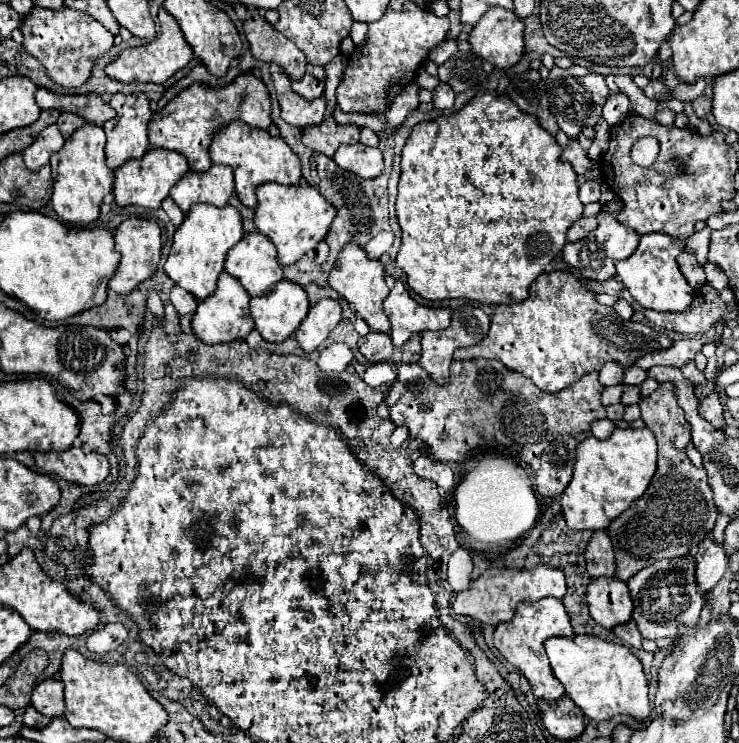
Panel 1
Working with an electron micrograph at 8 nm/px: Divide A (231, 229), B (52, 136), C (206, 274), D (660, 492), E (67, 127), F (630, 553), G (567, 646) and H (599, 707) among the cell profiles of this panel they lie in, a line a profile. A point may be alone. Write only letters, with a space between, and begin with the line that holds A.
A C
B
D F
E
G H

